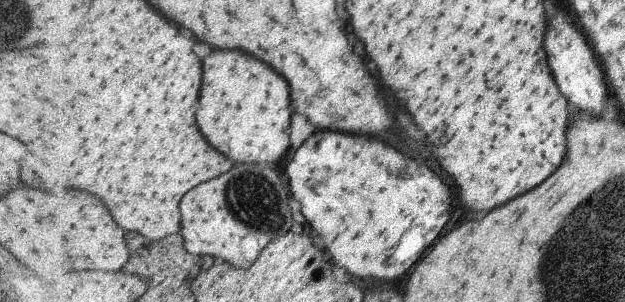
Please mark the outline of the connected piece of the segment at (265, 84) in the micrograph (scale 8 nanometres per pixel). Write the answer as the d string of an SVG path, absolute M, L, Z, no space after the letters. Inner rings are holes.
M217 51L205 59L205 85L199 109L199 125L207 139L239 163L277 163L293 145L293 93L289 81L271 65L243 51Z

